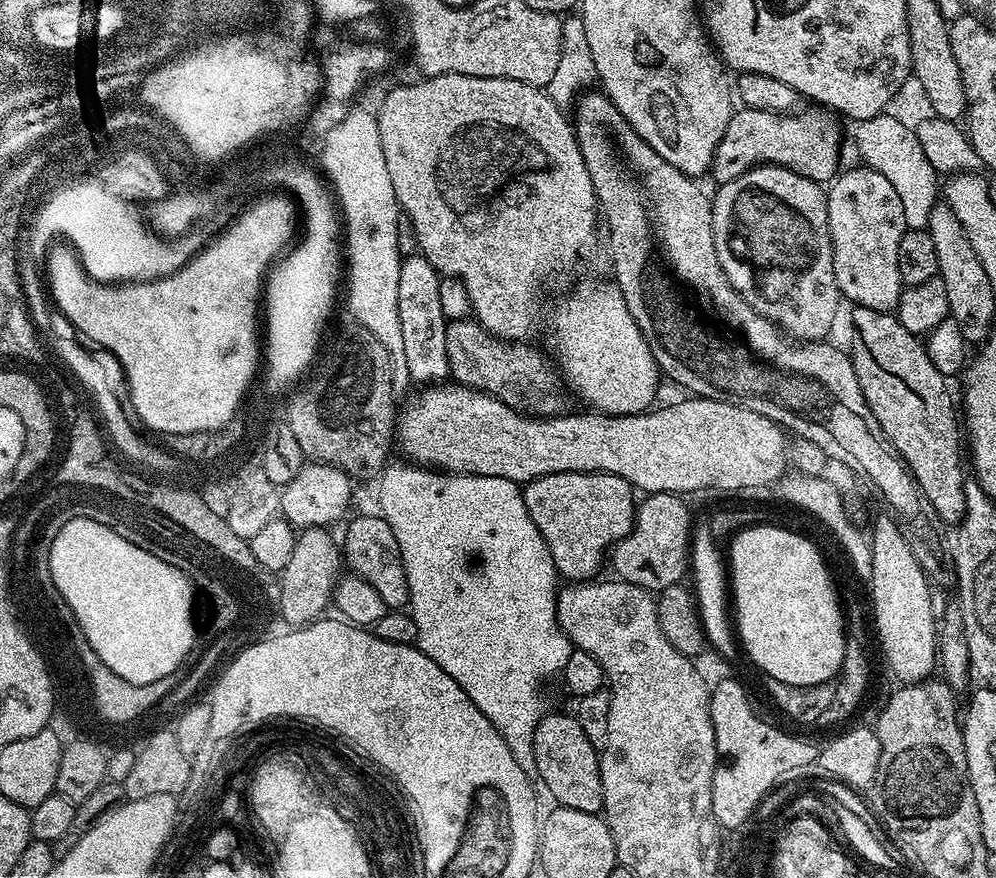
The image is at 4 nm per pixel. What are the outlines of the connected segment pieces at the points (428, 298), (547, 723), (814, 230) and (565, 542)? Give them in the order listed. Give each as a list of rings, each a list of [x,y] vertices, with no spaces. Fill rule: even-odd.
[[[415,254],[401,259],[398,283],[399,325],[402,326],[403,349],[409,378],[420,386],[431,386],[449,379],[446,358],[446,330],[449,321],[442,314],[438,295],[441,275],[425,256]]]
[[[549,711],[538,722],[534,731],[534,760],[537,762],[537,777],[548,787],[550,795],[556,799],[555,803],[561,808],[570,810],[582,810],[586,814],[600,814],[604,810],[604,799],[602,798],[602,774],[600,773],[600,752],[590,746],[590,738],[578,726],[575,715],[564,712]]]
[[[762,164],[758,168],[752,168],[746,174],[742,174],[737,180],[731,180],[728,184],[719,185],[715,189],[712,201],[712,225],[714,226],[714,250],[718,250],[718,262],[734,290],[751,308],[758,314],[762,314],[767,320],[772,320],[793,341],[796,342],[820,342],[824,336],[836,324],[836,311],[842,305],[840,287],[834,278],[834,262],[832,261],[832,243],[830,242],[830,230],[828,229],[828,214],[826,206],[828,198],[825,189],[819,183],[802,174],[798,174],[789,168],[779,168],[777,164]]]
[[[563,472],[562,474],[546,474],[537,480],[529,480],[522,488],[526,510],[530,518],[534,518],[534,526],[542,534],[546,546],[550,550],[550,558],[554,558],[557,577],[568,582],[588,582],[597,575],[600,567],[605,567],[606,553],[612,545],[617,544],[626,534],[630,534],[632,523],[636,520],[638,507],[634,489],[622,478],[605,472]]]

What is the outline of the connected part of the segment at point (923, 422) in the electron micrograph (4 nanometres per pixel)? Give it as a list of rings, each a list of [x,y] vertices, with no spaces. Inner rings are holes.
[[[859,306],[851,310],[853,332],[850,355],[854,374],[858,374],[858,386],[862,386],[862,394],[874,418],[878,418],[878,426],[882,426],[884,436],[903,458],[904,465],[912,471],[918,486],[922,486],[922,494],[930,498],[930,506],[938,510],[941,525],[959,525],[966,514],[966,473],[960,465],[962,424],[958,419],[957,401],[956,404],[952,401],[952,392],[948,389],[949,381],[936,369],[934,362],[930,362],[930,354],[921,337],[910,334],[910,330],[906,330],[906,326],[902,326],[902,322],[892,312],[879,312]]]

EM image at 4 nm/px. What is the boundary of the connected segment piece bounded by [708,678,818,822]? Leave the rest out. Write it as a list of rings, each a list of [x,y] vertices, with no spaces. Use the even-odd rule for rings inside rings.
[[[731,678],[719,682],[708,697],[716,739],[716,773],[710,808],[715,819],[725,822],[738,822],[746,815],[749,806],[756,804],[756,796],[763,794],[764,788],[769,788],[772,780],[780,777],[780,772],[791,777],[811,764],[813,767],[818,760],[817,745],[807,744],[756,716],[743,686],[737,680]]]

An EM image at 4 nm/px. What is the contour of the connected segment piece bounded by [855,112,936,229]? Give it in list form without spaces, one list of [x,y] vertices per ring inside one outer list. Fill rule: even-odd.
[[[885,112],[874,118],[859,121],[855,128],[856,146],[864,158],[863,163],[867,167],[878,170],[878,174],[886,174],[890,186],[894,186],[898,198],[902,201],[902,210],[908,227],[925,229],[929,210],[936,203],[936,197],[934,197],[936,173],[922,151],[915,129],[903,125]]]

